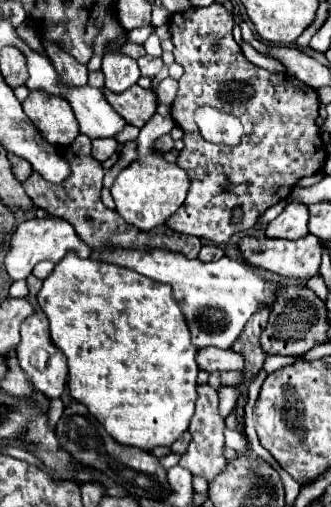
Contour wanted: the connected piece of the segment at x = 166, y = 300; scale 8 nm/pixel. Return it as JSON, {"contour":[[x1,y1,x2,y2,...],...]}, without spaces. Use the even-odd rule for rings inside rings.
{"contour":[[67,252,63,256,63,260,55,266,55,270,43,280,43,288,37,294,37,302,41,306,41,310,47,314,49,324,51,324,51,338,55,342,55,346,59,346,63,350,63,354,67,356,67,364,69,364,69,392,75,400,79,400,81,404,87,406,87,410,103,424,103,428,115,438,115,442,119,444,127,444,127,446,135,446,141,450,151,450,155,446,171,446,187,428,189,428,189,420,195,412,195,402,197,402,197,348,191,344,191,334,189,334,189,326,185,322,185,314,179,308,179,304,173,298,173,290,171,286,159,284,131,268,123,268,123,266,115,266,115,264,107,264,107,262,99,262,93,258,79,258,75,252]]}

